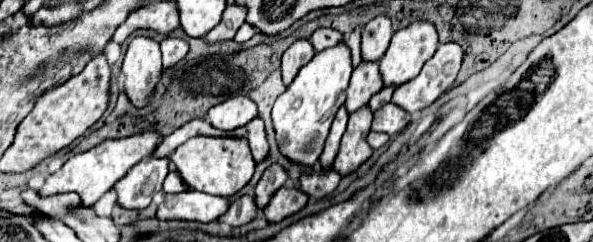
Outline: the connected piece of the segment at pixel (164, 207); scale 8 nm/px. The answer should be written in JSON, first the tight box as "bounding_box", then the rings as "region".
{"bounding_box":[156,189,230,223],"region":[[[186,189],[176,195],[166,195],[164,203],[158,207],[156,217],[160,219],[192,219],[208,223],[218,219],[230,207],[230,197],[214,197],[210,193],[198,193]]]}

